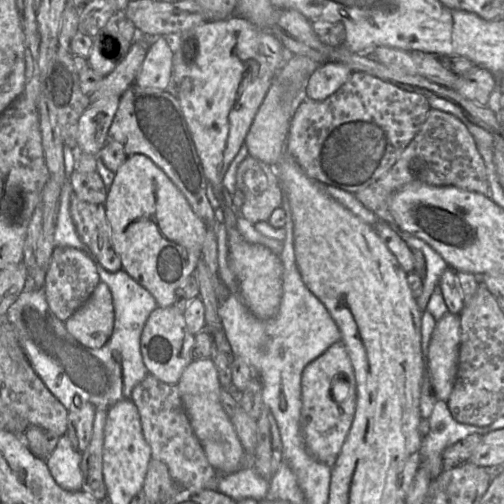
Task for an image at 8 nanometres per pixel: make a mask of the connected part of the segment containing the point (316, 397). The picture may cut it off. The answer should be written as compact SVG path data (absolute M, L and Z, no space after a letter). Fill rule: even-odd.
M343 341L331 345L304 368L301 391L300 424L307 449L316 460L331 465L349 433L357 403L355 372Z

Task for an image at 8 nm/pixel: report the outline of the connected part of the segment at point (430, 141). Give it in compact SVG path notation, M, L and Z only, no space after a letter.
M431 108L419 131L395 164L378 181L355 193L355 197L379 220L388 223L397 232L401 232L390 212L389 203L393 194L408 184L454 186L489 195L490 188L484 160L472 134L460 119L450 113Z

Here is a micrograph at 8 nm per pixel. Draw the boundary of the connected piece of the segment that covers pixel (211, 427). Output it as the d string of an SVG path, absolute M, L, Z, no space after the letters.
M210 358L193 360L184 369L177 388L193 432L201 443L210 465L219 474L224 475L235 473L245 467L245 450L220 402L221 385L213 361Z

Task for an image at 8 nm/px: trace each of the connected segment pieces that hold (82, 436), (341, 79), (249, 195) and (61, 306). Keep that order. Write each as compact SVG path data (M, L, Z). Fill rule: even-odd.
M85 403L68 413L66 435L79 452L86 451L91 441L96 411L95 406Z
M339 62L321 64L307 79L304 97L322 101L334 94L350 77L352 71Z
M248 156L240 163L236 187L245 197L240 213L252 224L268 222L272 212L281 207L282 191L274 167L258 159Z
M55 247L46 271L43 293L53 314L65 322L88 301L100 281L94 262L84 252Z

